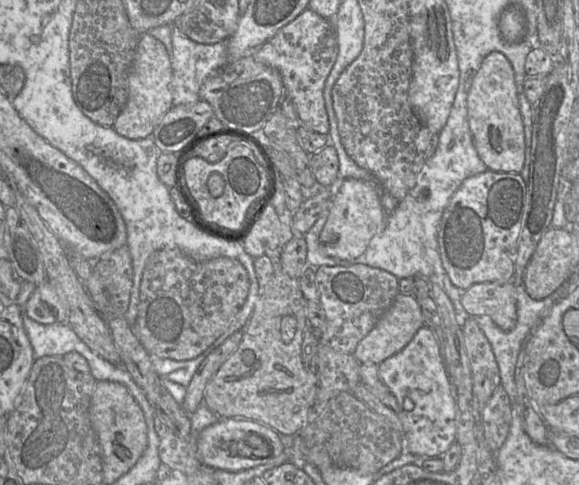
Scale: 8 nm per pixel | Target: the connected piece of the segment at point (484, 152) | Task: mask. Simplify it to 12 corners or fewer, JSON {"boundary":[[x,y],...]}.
{"boundary":[[484,58],[468,91],[486,167],[520,173],[526,155],[514,70]]}

